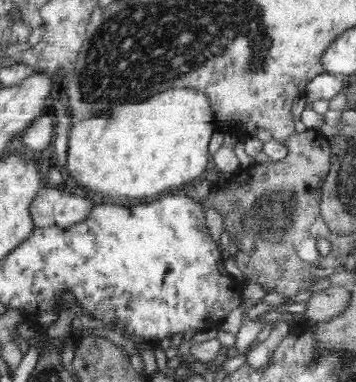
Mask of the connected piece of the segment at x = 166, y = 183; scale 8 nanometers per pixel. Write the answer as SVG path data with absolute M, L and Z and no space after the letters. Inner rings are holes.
M193 87L165 89L141 103L118 103L115 111L108 114L74 120L69 131L67 173L77 187L93 193L101 192L107 200L113 195L133 199L158 197L161 193L169 193L173 187L192 185L204 177L209 165L209 141L217 130L215 109L203 91Z

